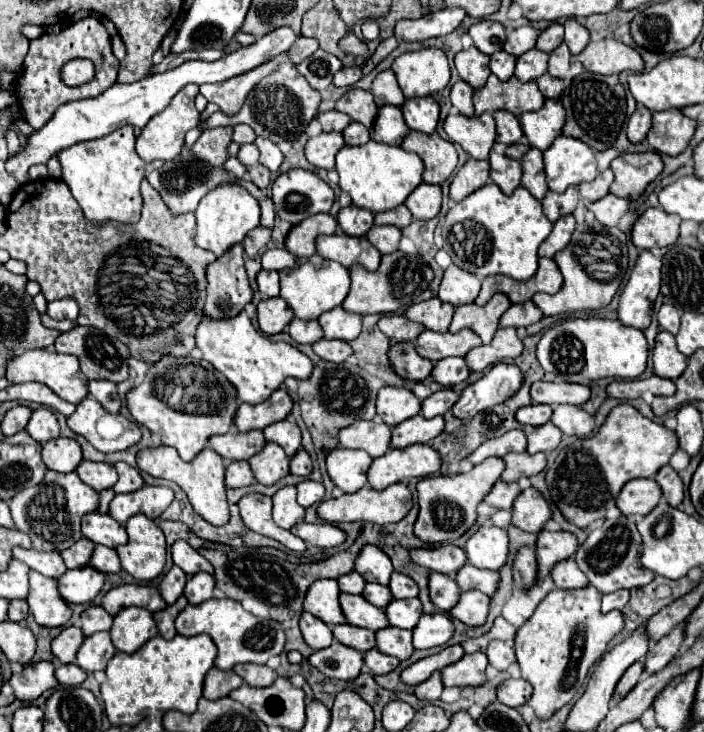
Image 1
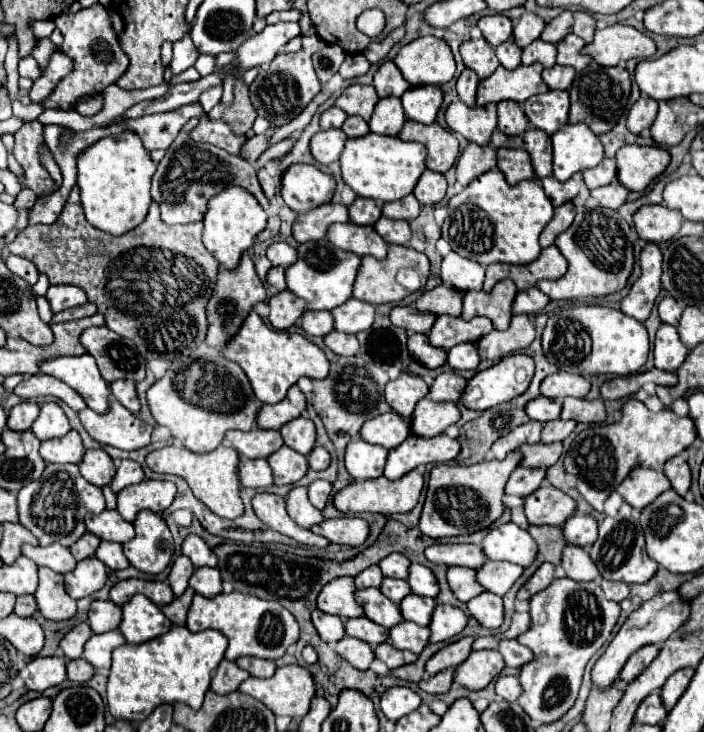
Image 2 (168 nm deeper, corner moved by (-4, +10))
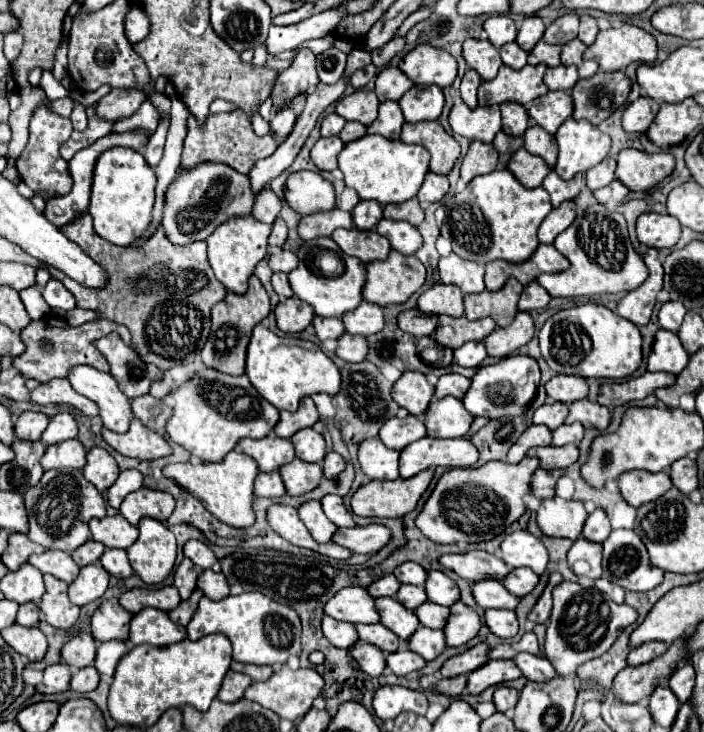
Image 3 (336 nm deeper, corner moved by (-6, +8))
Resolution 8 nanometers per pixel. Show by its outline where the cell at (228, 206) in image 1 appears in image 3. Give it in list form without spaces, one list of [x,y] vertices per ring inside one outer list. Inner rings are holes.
[[[251,214],[235,216],[225,220],[215,228],[215,232],[207,238],[209,244],[209,264],[217,276],[217,280],[231,292],[243,294],[247,290],[247,280],[253,274],[253,268],[259,260],[267,256],[267,238],[271,234],[271,226],[255,220]]]

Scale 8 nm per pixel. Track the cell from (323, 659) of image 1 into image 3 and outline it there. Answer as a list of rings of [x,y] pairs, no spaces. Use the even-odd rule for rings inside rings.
[[[357,642],[349,648],[351,656],[357,660],[359,668],[369,676],[381,676],[385,668],[385,654],[377,646],[369,646],[365,642]]]

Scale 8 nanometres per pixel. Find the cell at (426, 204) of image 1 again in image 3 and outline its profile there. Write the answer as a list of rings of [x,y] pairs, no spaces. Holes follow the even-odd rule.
[[[427,172],[425,182],[417,194],[419,202],[439,202],[449,190],[449,180],[447,176],[439,176],[433,172]]]

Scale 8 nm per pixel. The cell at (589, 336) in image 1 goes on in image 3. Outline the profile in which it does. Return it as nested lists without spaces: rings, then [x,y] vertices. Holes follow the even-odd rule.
[[[583,304],[553,314],[539,332],[539,346],[553,372],[583,378],[627,378],[643,360],[639,328],[599,304]]]

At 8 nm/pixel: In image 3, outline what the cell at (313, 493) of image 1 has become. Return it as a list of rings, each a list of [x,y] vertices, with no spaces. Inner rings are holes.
[[[327,494],[321,498],[321,506],[323,506],[323,512],[325,516],[337,524],[337,526],[355,526],[353,520],[351,520],[351,514],[345,510],[343,506],[343,498],[337,496],[337,494]]]

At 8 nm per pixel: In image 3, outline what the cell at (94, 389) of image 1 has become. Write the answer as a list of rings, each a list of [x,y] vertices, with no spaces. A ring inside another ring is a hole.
[[[149,394],[133,398],[131,400],[131,410],[147,428],[151,428],[155,432],[163,430],[165,420],[169,420],[169,416],[171,416],[171,408],[167,404],[163,404],[161,400],[151,398]]]

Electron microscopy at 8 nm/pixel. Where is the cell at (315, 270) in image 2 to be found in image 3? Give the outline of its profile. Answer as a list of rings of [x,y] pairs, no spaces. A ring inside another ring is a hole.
[[[329,236],[305,242],[297,256],[299,266],[289,272],[289,284],[297,298],[313,306],[317,316],[343,316],[345,312],[359,306],[365,284],[365,264],[361,260],[341,252],[341,248]]]

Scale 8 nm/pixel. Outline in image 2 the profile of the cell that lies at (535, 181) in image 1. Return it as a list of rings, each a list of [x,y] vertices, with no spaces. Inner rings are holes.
[[[531,128],[525,132],[525,150],[531,154],[533,160],[533,168],[537,178],[545,178],[551,174],[551,166],[553,166],[553,148],[551,148],[551,136],[545,130],[539,128]]]

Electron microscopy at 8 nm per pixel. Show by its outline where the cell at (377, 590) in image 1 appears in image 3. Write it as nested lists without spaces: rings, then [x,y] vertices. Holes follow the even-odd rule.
[[[401,586],[397,592],[397,602],[401,602],[407,610],[417,608],[425,602],[425,590],[421,586]]]

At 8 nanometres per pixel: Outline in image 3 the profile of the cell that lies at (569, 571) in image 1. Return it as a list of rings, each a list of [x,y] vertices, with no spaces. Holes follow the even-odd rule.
[[[577,538],[567,554],[567,562],[577,578],[601,578],[601,544]]]

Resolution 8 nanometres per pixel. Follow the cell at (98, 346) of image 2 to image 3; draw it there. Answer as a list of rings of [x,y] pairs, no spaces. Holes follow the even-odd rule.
[[[115,332],[95,340],[93,346],[107,358],[111,368],[109,372],[125,396],[133,398],[149,392],[151,378],[147,374],[145,362]]]

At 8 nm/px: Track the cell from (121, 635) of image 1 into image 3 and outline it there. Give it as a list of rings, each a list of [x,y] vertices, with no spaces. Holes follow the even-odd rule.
[[[143,608],[131,618],[131,636],[129,642],[137,644],[153,644],[167,646],[187,638],[187,630],[181,624],[173,624],[167,612],[159,612],[157,608]]]

